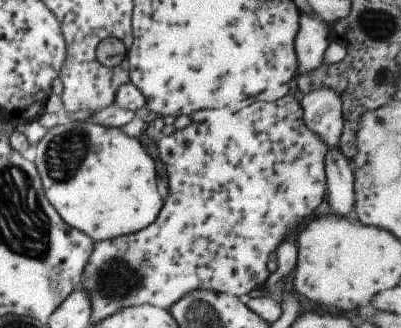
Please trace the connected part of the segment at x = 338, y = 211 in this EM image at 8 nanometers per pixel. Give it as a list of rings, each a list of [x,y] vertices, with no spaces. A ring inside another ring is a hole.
[[[338,147],[330,148],[324,156],[323,170],[324,184],[328,190],[326,192],[328,213],[338,218],[347,217],[355,205],[351,164]]]

